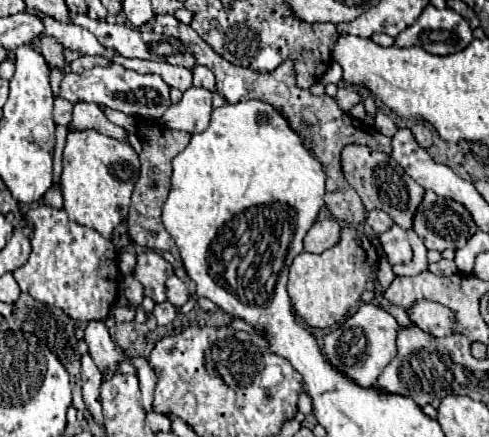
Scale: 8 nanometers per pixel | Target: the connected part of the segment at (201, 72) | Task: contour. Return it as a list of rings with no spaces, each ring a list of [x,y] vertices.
[[[197,66],[193,70],[193,86],[201,86],[201,88],[207,88],[211,92],[215,92],[215,76],[209,68],[205,66]]]

